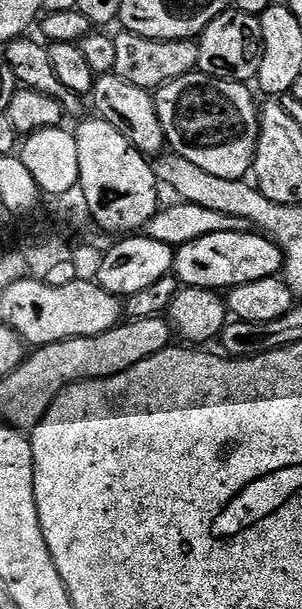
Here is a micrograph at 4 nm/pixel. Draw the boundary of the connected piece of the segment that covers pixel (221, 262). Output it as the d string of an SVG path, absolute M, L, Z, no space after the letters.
M221 231L219 234L203 235L175 249L173 275L183 287L230 291L239 285L257 283L257 279L278 277L282 273L283 252L270 237L259 231Z

